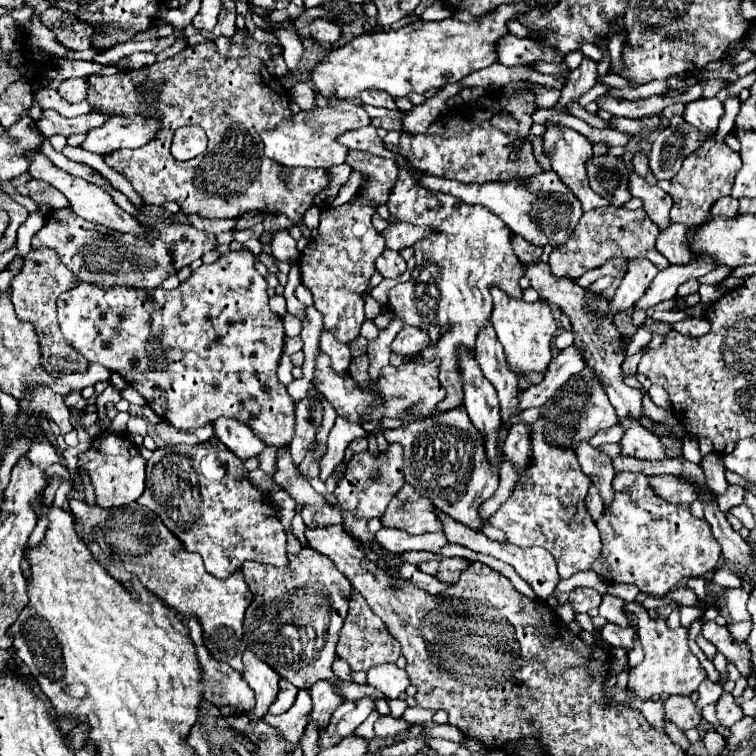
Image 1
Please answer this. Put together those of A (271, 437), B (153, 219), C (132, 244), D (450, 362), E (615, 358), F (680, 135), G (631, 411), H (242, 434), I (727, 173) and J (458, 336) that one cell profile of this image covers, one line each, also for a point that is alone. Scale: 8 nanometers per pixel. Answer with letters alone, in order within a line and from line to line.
A
B C
D J
E G
F
H
I

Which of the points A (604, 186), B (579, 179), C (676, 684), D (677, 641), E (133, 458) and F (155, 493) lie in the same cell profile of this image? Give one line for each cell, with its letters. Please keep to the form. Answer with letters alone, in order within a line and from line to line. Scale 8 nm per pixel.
A
B
C D
E
F

